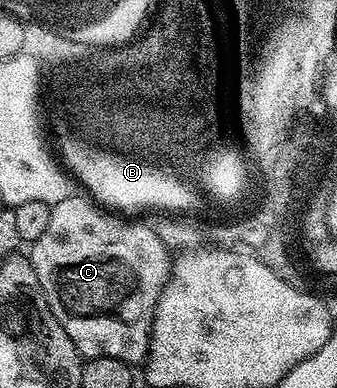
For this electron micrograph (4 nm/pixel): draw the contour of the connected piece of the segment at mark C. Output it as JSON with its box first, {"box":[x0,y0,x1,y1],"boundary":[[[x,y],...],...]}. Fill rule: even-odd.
{"box":[29,193,173,365],"boundary":[[[76,193],[52,206],[45,233],[41,233],[41,237],[29,247],[29,258],[33,269],[37,269],[37,281],[41,281],[45,301],[55,321],[63,326],[65,333],[69,333],[69,341],[77,345],[84,360],[117,357],[139,365],[147,357],[151,316],[155,314],[163,286],[171,277],[173,255],[146,222],[130,223],[127,219],[130,218],[108,213],[90,198]]]}

